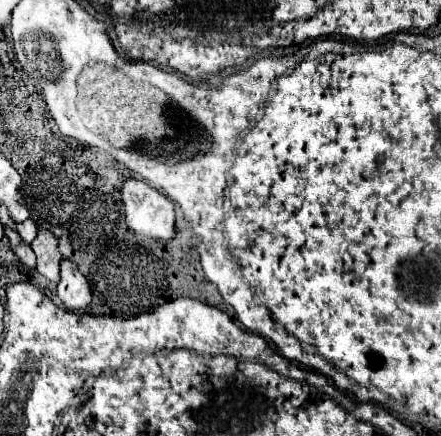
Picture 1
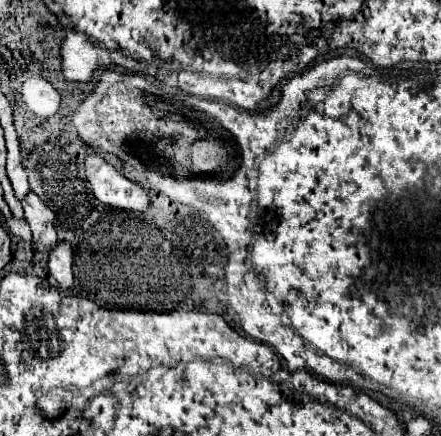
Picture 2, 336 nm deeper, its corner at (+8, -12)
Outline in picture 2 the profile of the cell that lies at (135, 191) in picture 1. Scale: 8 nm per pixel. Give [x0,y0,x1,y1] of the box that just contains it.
[87,156,149,212]

